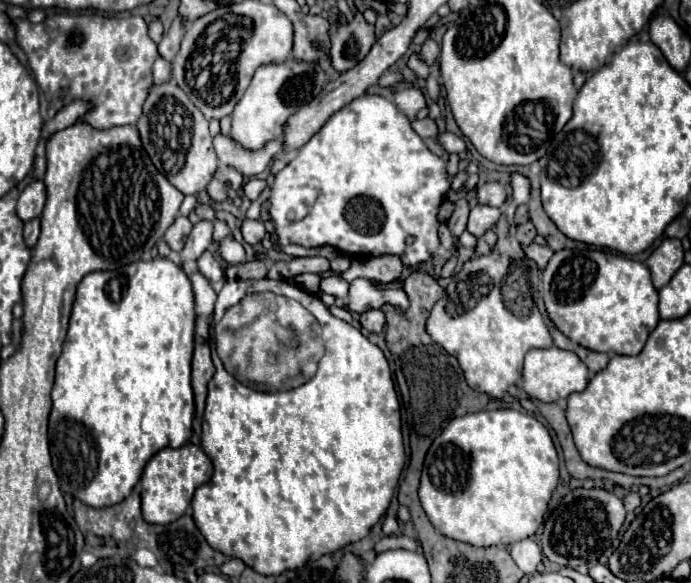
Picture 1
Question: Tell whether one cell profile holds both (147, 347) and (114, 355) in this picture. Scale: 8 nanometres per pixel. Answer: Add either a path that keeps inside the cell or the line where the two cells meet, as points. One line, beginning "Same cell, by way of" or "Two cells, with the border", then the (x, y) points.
Same cell, by way of (132, 354)

